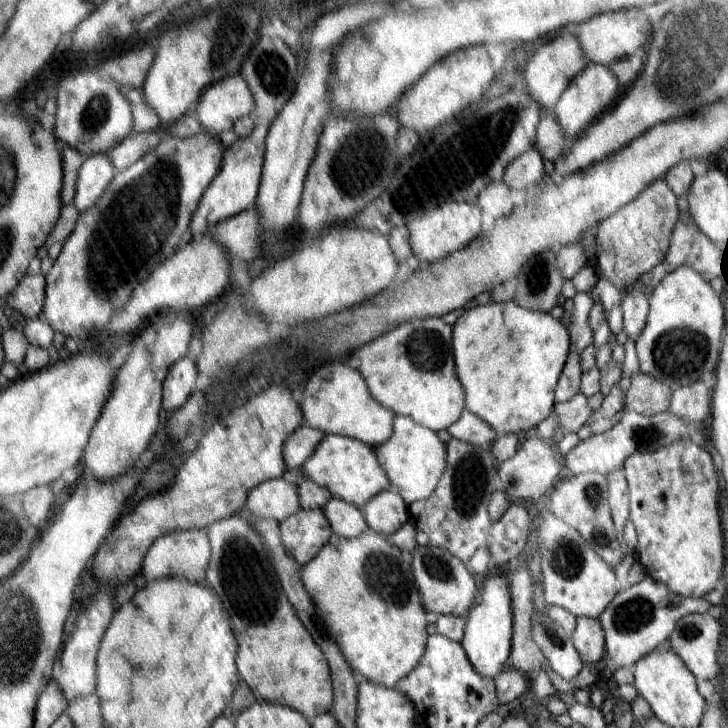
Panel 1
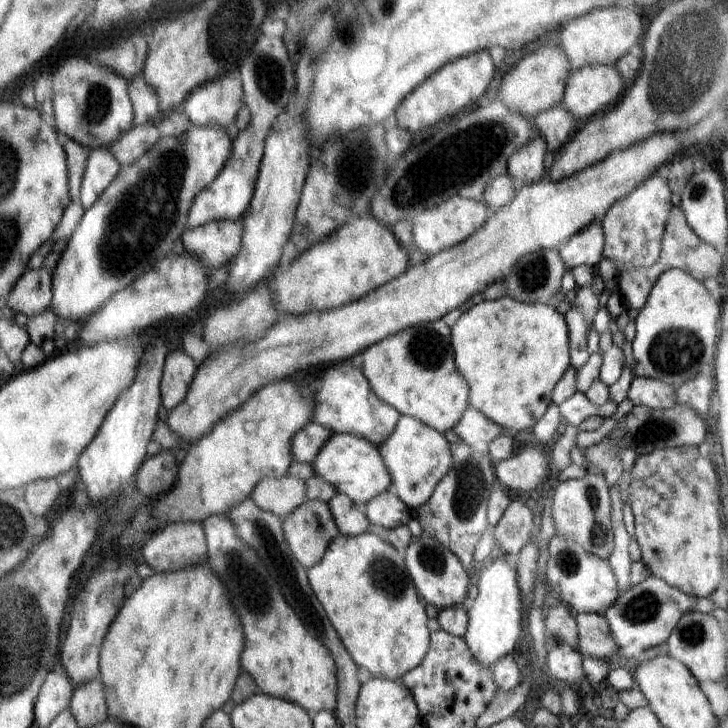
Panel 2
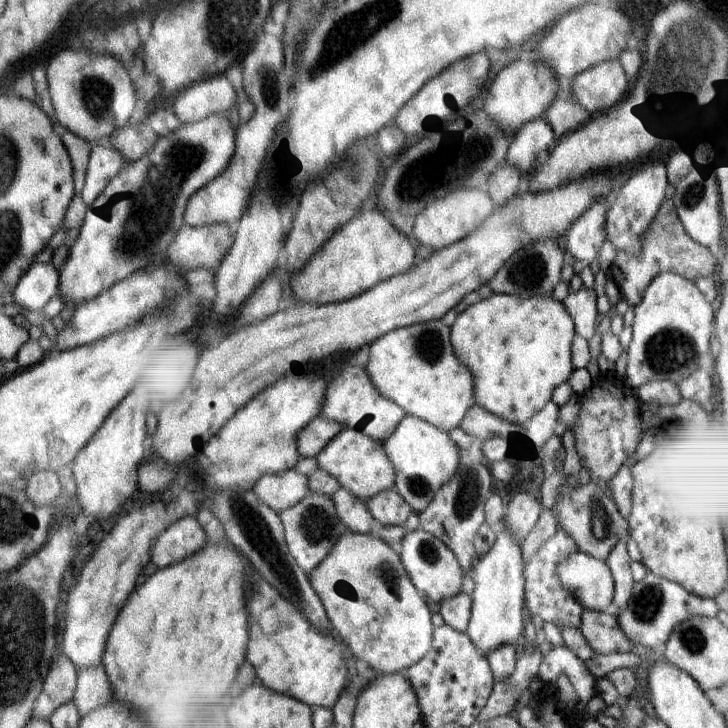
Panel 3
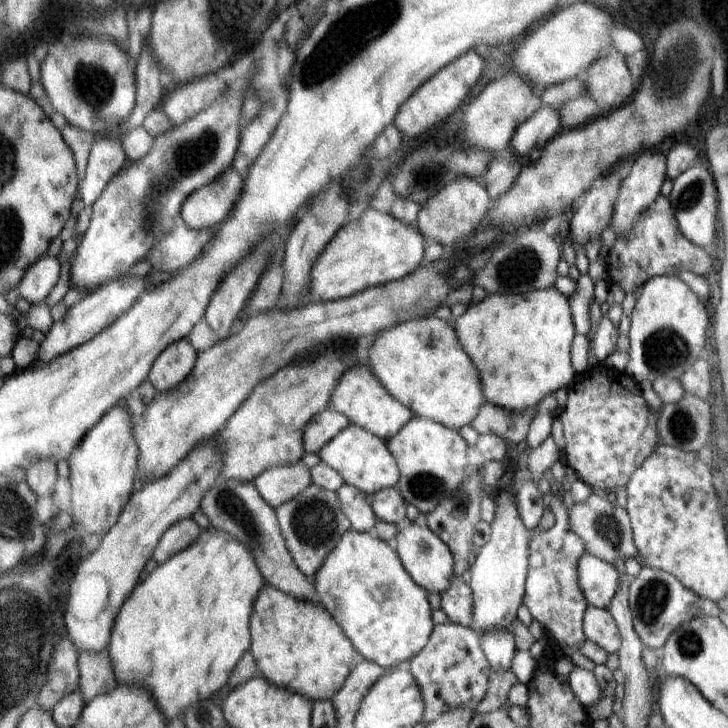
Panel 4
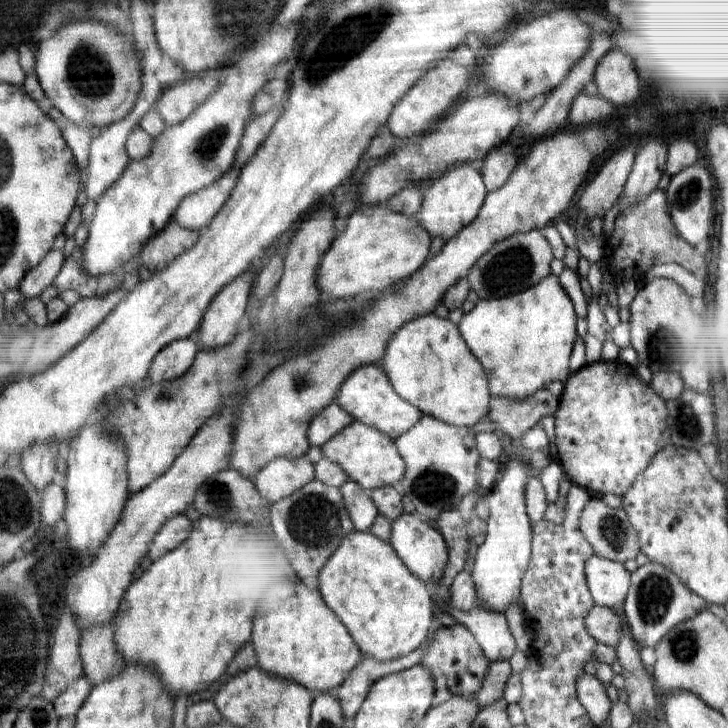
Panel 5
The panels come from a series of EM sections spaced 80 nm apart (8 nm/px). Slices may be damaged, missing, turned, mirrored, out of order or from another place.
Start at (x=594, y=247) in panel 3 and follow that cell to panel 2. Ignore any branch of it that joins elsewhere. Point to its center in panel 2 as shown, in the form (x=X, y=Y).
(x=586, y=248)

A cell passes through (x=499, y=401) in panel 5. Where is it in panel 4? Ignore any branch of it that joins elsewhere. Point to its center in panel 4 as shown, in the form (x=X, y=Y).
(x=513, y=427)

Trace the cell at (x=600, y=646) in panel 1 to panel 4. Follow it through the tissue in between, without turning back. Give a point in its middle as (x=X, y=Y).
(x=600, y=628)

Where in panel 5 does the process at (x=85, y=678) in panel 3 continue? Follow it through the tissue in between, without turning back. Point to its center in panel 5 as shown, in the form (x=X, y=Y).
(x=101, y=661)

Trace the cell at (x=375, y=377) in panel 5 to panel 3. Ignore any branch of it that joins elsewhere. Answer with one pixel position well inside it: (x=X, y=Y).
(x=352, y=399)

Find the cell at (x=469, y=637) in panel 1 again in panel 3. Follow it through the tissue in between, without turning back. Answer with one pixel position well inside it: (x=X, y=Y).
(x=497, y=619)

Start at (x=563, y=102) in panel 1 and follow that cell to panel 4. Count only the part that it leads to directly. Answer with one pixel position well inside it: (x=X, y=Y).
(x=608, y=83)

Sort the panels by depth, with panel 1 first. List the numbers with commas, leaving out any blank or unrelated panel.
1, 2, 3, 4, 5

